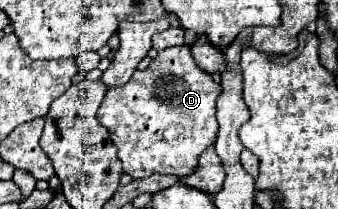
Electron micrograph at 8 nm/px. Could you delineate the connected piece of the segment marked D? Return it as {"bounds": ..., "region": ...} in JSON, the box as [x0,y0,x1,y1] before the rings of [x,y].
{"bounds":[98,45,222,179],"region":[[[176,45],[160,51],[148,69],[136,73],[142,73],[142,81],[130,79],[122,87],[110,87],[98,109],[98,121],[110,131],[110,139],[116,145],[124,165],[124,173],[132,175],[134,179],[144,179],[154,173],[176,177],[190,175],[194,165],[198,165],[198,155],[216,139],[216,99],[222,91],[220,85],[212,79],[212,75],[198,69],[188,45]]]}

